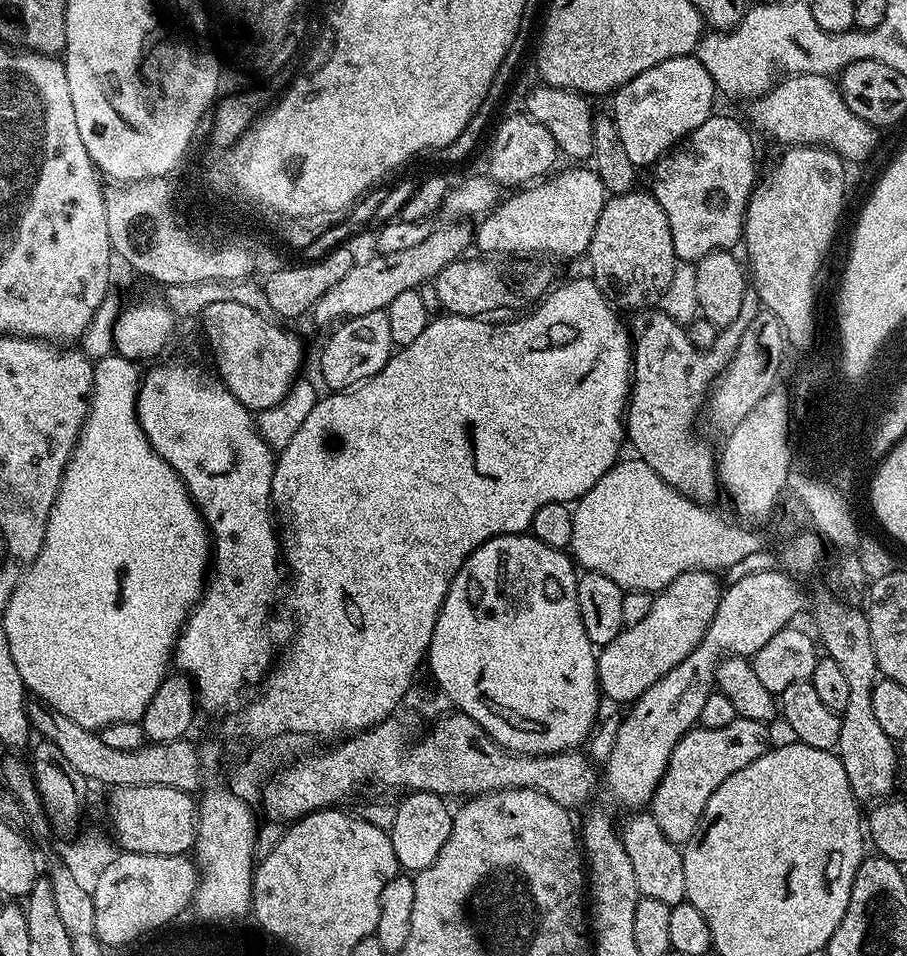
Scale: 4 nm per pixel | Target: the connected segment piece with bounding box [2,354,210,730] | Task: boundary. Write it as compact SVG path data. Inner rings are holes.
M111 354L102 357L95 361L92 370L92 398L88 402L88 416L84 420L84 425L80 431L80 439L76 441L76 449L72 451L72 457L68 459L68 464L64 467L64 477L60 483L60 489L56 495L54 506L50 510L50 518L46 522L46 534L42 542L42 550L38 550L38 558L34 558L34 562L24 572L24 576L18 582L18 586L10 594L8 600L3 601L4 607L4 620L2 626L6 630L6 638L10 642L10 654L14 658L14 666L18 666L18 674L22 674L22 682L25 689L29 693L32 692L37 701L43 702L47 707L52 708L58 714L66 714L66 718L70 718L73 722L78 722L78 726L86 726L93 730L99 730L110 726L114 722L140 722L144 719L144 711L146 706L150 706L150 698L154 698L154 690L158 690L158 686L164 681L165 676L170 672L170 661L174 656L174 649L176 647L176 639L180 636L180 631L184 629L184 623L188 620L188 616L192 612L192 607L200 601L200 596L204 592L204 585L206 577L210 572L210 537L208 529L203 520L200 519L200 512L196 509L196 504L192 500L192 495L188 492L187 486L182 482L180 475L172 469L168 463L162 459L159 454L150 446L150 442L146 438L142 430L138 418L136 417L136 395L140 389L140 382L142 379L142 372L133 361L122 358L121 356Z

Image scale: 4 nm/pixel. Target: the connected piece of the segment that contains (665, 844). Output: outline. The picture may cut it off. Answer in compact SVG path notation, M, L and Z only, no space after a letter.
M640 810L622 824L622 843L626 855L630 858L630 866L634 866L634 882L638 886L641 897L658 898L658 902L682 904L686 900L686 870L684 869L684 853L666 834L662 834L662 826L654 822L651 811Z

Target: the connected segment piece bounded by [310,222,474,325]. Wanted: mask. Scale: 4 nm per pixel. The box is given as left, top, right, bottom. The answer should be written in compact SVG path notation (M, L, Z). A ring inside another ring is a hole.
M448 222L445 228L433 227L429 231L428 237L422 242L418 242L418 246L410 246L410 250L398 250L398 254L390 254L389 256L381 256L372 254L369 260L353 263L350 274L346 274L346 278L342 278L334 286L330 286L330 290L326 290L326 294L322 294L322 298L318 298L318 302L312 308L310 316L320 324L331 325L333 322L343 322L349 316L365 316L371 312L383 312L387 309L390 302L394 302L394 298L398 298L398 294L402 294L402 290L410 290L411 288L419 289L421 284L427 284L435 281L436 275L446 266L450 266L454 261L461 259L465 255L464 252L474 244L474 232L471 227L467 228L464 222Z

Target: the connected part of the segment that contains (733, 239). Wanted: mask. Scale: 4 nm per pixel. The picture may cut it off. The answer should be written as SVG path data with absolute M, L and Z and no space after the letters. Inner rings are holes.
M714 114L653 165L652 193L670 222L671 238L679 261L695 262L710 252L731 249L743 237L745 210L758 180L754 142L750 136L751 131L745 128L730 116Z

